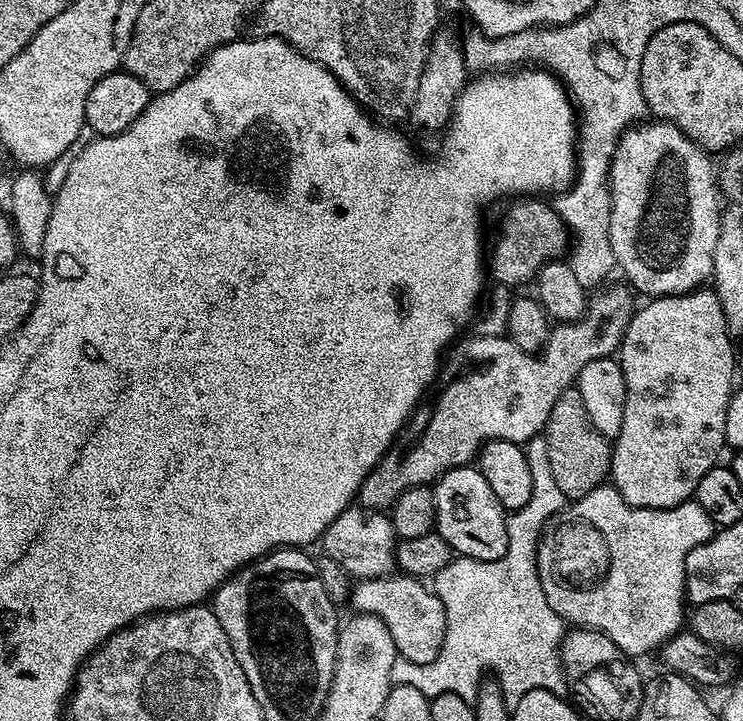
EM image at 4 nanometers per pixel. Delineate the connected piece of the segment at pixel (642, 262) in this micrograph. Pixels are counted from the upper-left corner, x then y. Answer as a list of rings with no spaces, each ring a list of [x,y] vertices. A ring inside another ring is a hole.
[[[640,122],[629,128],[612,159],[610,246],[614,246],[619,271],[624,271],[623,279],[637,293],[645,292],[648,298],[681,296],[683,292],[695,292],[712,274],[722,211],[718,172],[713,157],[681,128],[667,122],[648,123]]]

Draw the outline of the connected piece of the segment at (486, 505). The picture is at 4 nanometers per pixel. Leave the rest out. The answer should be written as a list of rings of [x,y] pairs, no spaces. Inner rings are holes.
[[[479,467],[451,468],[434,484],[434,506],[436,507],[435,531],[449,543],[456,556],[468,556],[472,560],[497,560],[508,549],[508,516],[506,509],[494,498],[494,490],[482,478]]]

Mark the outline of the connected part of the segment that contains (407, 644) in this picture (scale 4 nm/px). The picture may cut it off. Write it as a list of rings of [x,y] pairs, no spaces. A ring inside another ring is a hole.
[[[389,574],[359,581],[350,593],[351,603],[356,603],[355,611],[382,618],[397,653],[403,659],[419,664],[434,662],[446,638],[446,610],[435,591],[424,584],[427,583],[415,576]]]

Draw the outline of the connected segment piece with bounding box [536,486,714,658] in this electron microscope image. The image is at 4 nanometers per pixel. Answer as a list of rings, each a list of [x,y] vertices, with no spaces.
[[[601,486],[593,490],[590,494],[586,494],[580,500],[571,501],[570,507],[567,509],[576,522],[580,522],[580,516],[584,516],[590,524],[592,524],[592,530],[596,530],[604,542],[604,548],[606,548],[606,558],[604,558],[604,564],[602,568],[598,570],[592,570],[592,572],[586,572],[586,576],[574,576],[574,574],[564,574],[560,568],[554,568],[550,566],[550,561],[554,556],[560,556],[560,542],[550,542],[545,536],[541,535],[540,544],[536,547],[536,569],[540,575],[540,585],[542,590],[546,594],[546,602],[550,602],[552,609],[557,612],[569,625],[583,626],[585,628],[592,628],[595,632],[601,632],[606,634],[606,638],[610,638],[619,648],[624,651],[624,655],[629,658],[637,658],[643,652],[648,652],[651,648],[659,649],[664,643],[681,631],[682,625],[686,620],[686,597],[684,594],[684,563],[686,562],[686,554],[690,554],[690,550],[694,550],[694,546],[702,546],[711,540],[714,535],[714,525],[710,514],[706,514],[706,510],[702,510],[702,506],[697,504],[695,499],[682,502],[678,506],[673,508],[635,508],[630,506],[622,498],[622,494],[616,488],[611,486]]]

